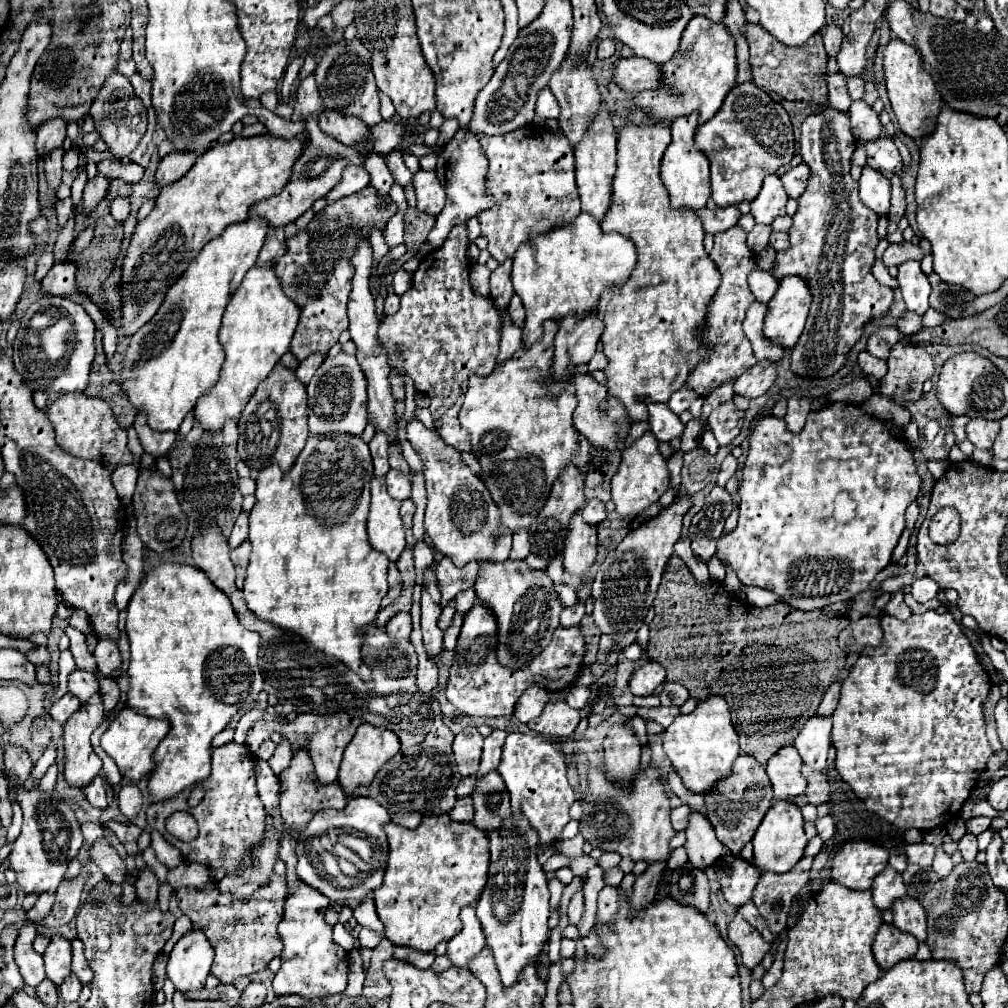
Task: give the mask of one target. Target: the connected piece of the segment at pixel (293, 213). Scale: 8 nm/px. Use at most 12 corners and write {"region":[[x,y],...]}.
{"region":[[305,120],[309,144],[289,184],[249,216],[271,228],[295,222],[341,182],[365,152]]}

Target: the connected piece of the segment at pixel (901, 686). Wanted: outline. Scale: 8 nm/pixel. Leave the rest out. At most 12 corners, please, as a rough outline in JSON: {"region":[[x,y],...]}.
{"region":[[951,612],[883,616],[833,714],[869,812],[931,832],[993,754]]}

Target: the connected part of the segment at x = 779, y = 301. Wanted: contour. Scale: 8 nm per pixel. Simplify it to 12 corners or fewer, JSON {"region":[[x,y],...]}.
{"region":[[783,278],[769,302],[763,336],[793,348],[803,332],[811,292]]}

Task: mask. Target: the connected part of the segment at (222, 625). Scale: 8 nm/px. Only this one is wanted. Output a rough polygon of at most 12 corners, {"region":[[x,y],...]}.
{"region":[[201,570],[127,606],[127,706],[167,718],[149,792],[211,774],[263,690],[261,638]]}

